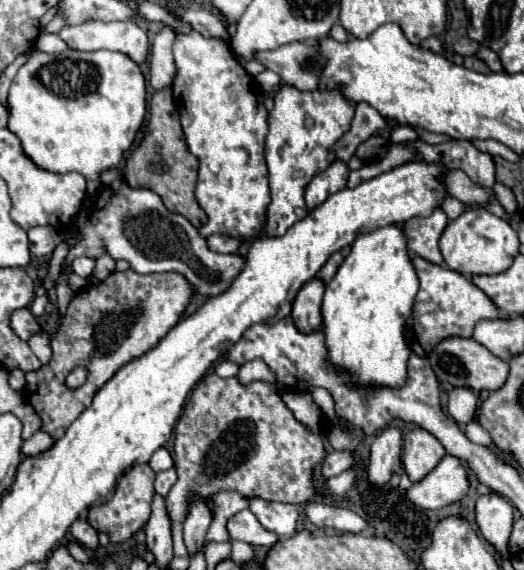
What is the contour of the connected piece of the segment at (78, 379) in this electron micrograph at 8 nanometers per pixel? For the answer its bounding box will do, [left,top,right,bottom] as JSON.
[65,365,87,389]

